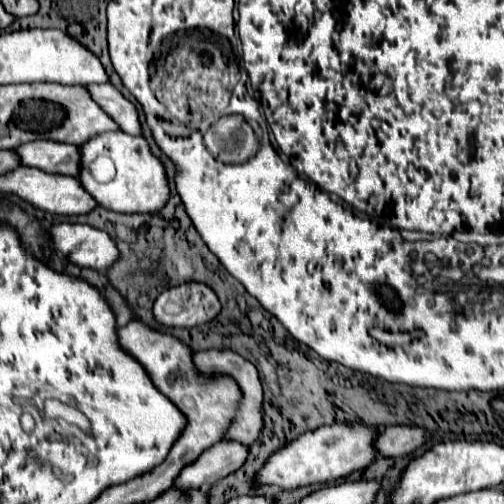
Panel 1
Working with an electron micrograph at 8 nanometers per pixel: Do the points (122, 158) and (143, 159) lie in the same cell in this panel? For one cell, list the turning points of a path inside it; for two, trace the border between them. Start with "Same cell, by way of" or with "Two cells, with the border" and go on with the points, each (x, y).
Same cell, by way of (134, 163)

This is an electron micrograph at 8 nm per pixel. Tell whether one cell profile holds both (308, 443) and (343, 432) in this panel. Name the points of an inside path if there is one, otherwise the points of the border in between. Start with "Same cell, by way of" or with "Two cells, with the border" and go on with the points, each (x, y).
Same cell, by way of (326, 434)

